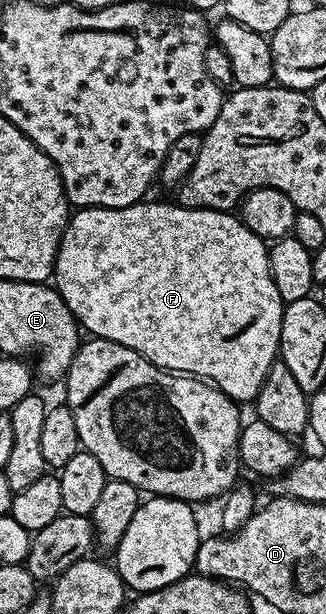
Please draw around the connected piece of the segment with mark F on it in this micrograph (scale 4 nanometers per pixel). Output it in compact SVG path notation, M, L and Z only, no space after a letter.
M142 201L132 203L130 207L83 207L74 210L69 216L69 221L65 225L65 232L61 235L61 244L57 250L57 259L53 262L52 282L55 284L57 292L63 297L63 301L67 305L67 309L77 320L82 328L85 327L90 332L90 336L98 339L106 339L107 341L115 341L119 345L123 345L127 349L135 349L135 353L139 353L147 361L151 361L157 367L166 371L180 373L182 375L191 375L199 379L204 379L218 387L223 394L231 397L238 404L245 405L245 402L256 400L259 389L263 385L265 375L269 372L269 366L278 362L279 348L281 345L281 322L283 321L283 313L285 312L285 304L281 302L279 297L279 289L275 289L275 281L271 277L271 269L269 268L269 247L266 240L259 238L255 233L251 233L251 229L247 229L247 225L242 223L236 214L228 211L212 211L211 209L203 209L202 207L182 207L176 202L173 203L149 203L150 201Z

